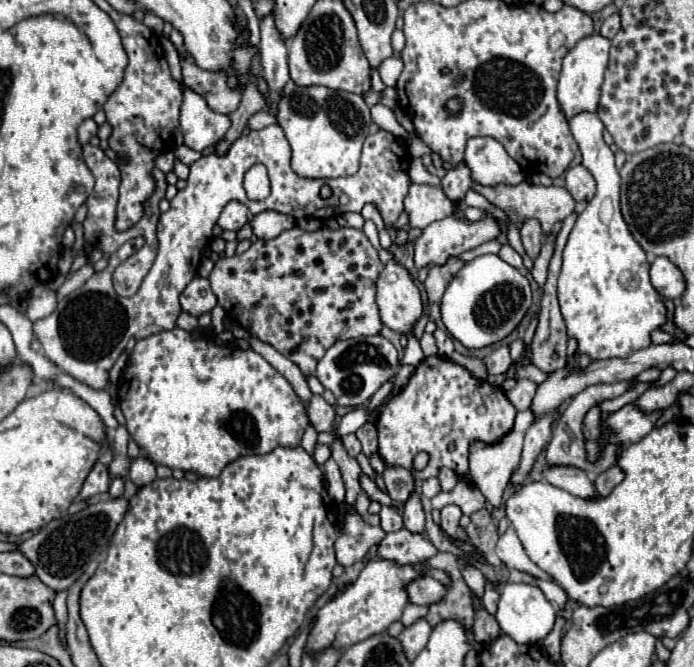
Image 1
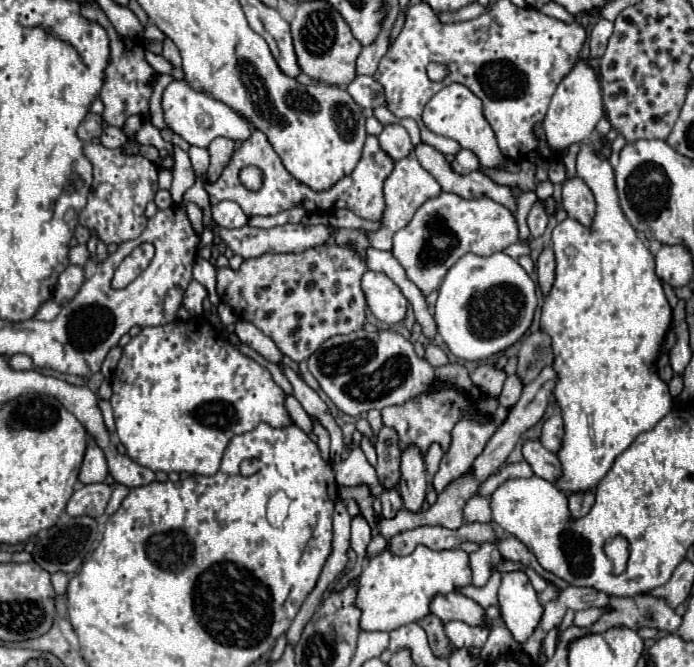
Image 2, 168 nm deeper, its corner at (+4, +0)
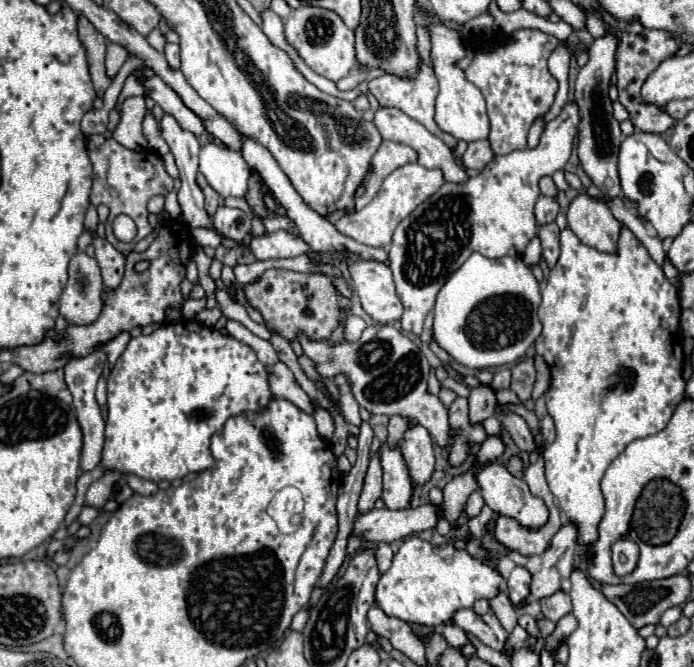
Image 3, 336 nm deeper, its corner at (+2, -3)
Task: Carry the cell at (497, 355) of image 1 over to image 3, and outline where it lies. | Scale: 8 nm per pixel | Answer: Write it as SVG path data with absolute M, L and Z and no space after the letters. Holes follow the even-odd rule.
M486 384L472 388L472 394L468 400L470 400L470 420L472 422L484 422L488 416L494 416L498 408L496 394Z

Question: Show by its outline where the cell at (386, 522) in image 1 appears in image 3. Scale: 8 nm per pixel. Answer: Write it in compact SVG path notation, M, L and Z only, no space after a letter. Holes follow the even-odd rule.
M386 444L382 446L382 468L384 468L382 500L384 500L386 508L390 508L390 510L406 508L414 486L410 482L406 462L398 448L392 450Z

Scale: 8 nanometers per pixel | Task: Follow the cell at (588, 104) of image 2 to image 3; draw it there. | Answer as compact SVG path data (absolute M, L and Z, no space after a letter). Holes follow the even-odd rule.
M576 102L564 104L562 112L546 124L540 144L534 150L520 150L506 156L496 156L480 176L470 178L464 184L444 184L436 194L432 194L424 204L420 204L408 218L404 218L392 238L388 248L390 256L390 270L394 274L396 292L404 304L402 314L402 330L412 332L416 336L422 334L424 318L434 308L436 296L444 282L456 272L472 252L480 252L486 258L502 258L502 256L522 256L526 244L536 236L538 226L534 222L534 204L540 196L538 180L540 176L550 176L556 170L564 170L574 146L574 138L578 134L580 124L580 110Z

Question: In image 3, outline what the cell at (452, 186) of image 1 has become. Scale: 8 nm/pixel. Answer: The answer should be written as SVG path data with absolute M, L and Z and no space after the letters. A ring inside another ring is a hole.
M478 140L470 142L464 156L462 156L462 166L464 168L474 168L474 170L484 170L484 166L494 158L494 152L488 144L488 140Z

